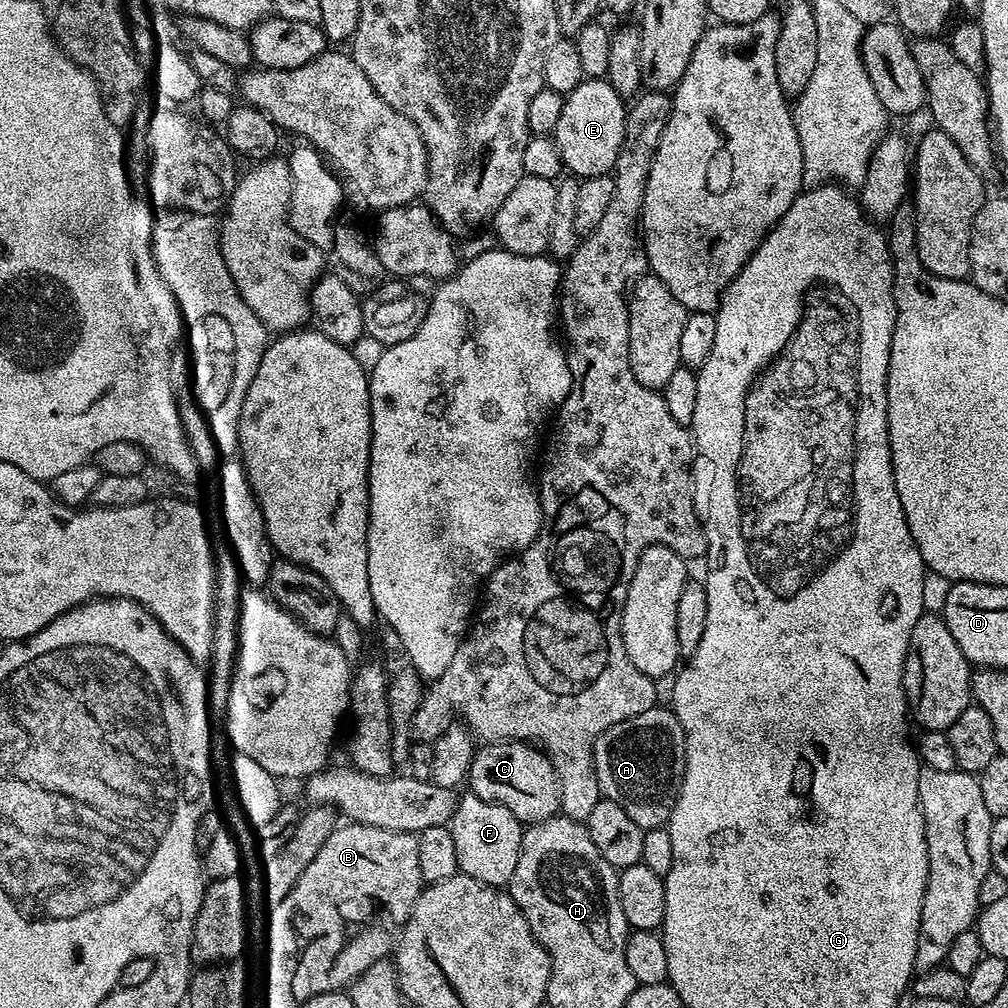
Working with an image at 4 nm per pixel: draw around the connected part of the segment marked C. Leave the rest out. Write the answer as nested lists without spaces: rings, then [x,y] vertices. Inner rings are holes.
[[[523,740],[488,742],[477,747],[466,781],[471,795],[492,804],[506,806],[521,825],[540,824],[557,815],[560,807],[560,779],[548,753]]]

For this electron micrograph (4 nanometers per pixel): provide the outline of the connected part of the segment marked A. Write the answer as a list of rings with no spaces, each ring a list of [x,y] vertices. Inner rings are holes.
[[[657,706],[630,718],[626,722],[618,722],[618,726],[610,726],[596,739],[596,777],[600,783],[601,793],[605,797],[618,802],[630,818],[643,830],[649,828],[663,829],[668,823],[670,814],[676,805],[676,799],[684,777],[684,731],[682,722],[678,722],[676,713],[668,706]]]

